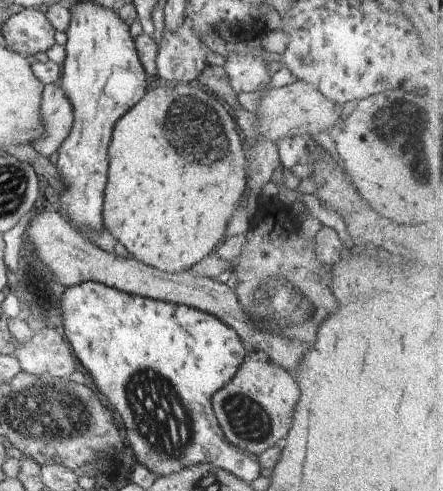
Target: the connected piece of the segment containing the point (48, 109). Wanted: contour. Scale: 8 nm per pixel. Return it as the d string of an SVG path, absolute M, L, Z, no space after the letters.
M60 82L47 84L42 93L44 135L31 145L39 155L53 159L74 124L74 107Z

